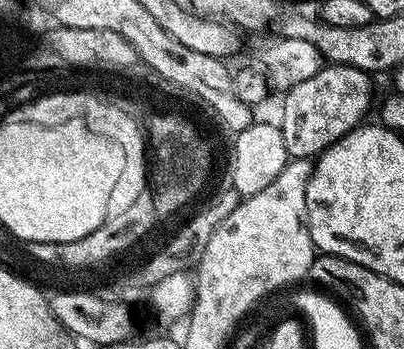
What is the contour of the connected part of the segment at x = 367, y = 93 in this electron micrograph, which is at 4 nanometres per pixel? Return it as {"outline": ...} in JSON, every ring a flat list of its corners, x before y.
{"outline":[[326,64,311,79,288,90,279,124,290,158,316,159,324,149,362,124,373,101,373,85,369,81,372,81,370,74,361,69]]}

